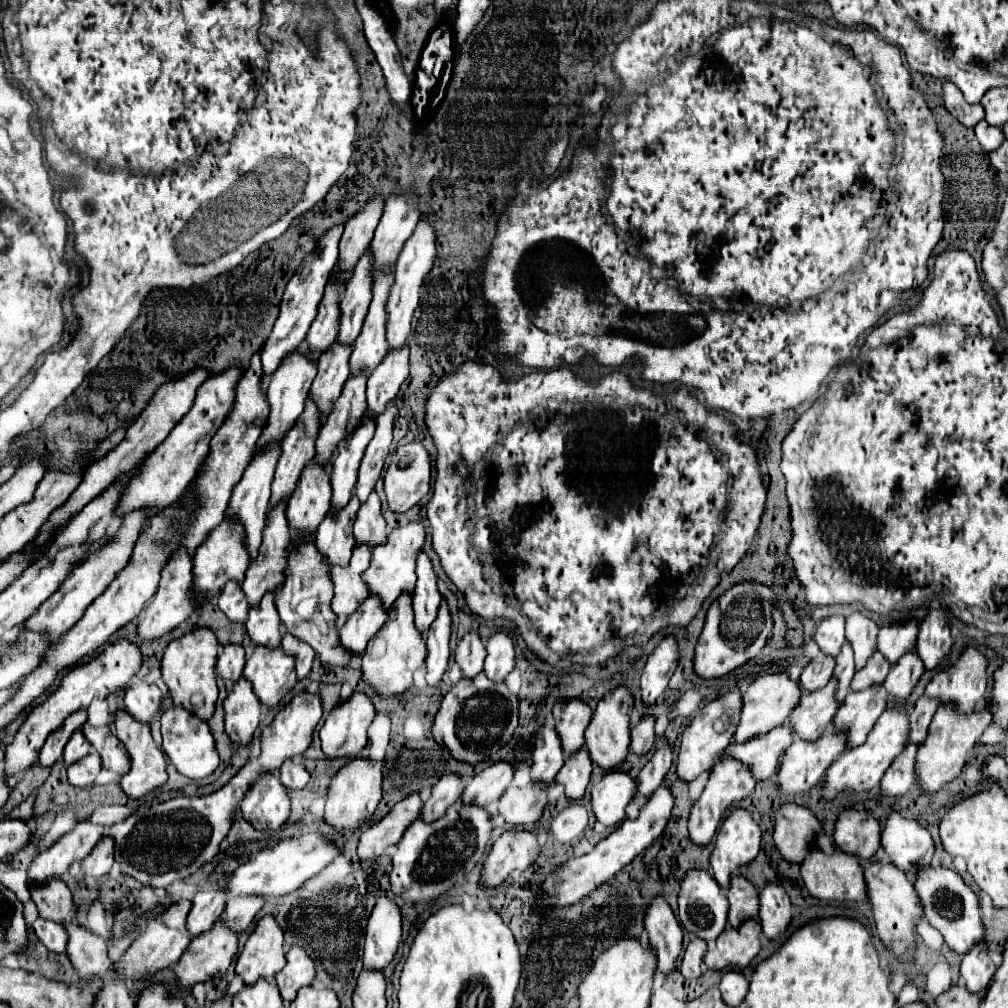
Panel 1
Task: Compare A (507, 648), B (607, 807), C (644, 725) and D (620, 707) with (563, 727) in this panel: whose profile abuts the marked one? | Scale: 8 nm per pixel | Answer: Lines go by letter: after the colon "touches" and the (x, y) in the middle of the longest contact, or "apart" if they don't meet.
A: apart
B: apart
C: apart
D: touches (586, 727)

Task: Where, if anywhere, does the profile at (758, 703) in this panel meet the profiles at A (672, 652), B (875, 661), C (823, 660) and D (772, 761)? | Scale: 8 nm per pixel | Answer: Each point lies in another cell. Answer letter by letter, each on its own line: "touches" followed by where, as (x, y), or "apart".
A: apart
B: apart
C: touches (800, 687)
D: touches (758, 735)

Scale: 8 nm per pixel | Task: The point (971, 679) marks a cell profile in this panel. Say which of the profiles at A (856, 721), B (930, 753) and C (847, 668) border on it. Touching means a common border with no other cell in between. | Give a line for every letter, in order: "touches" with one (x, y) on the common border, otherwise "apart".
A: apart
B: touches (958, 707)
C: apart

